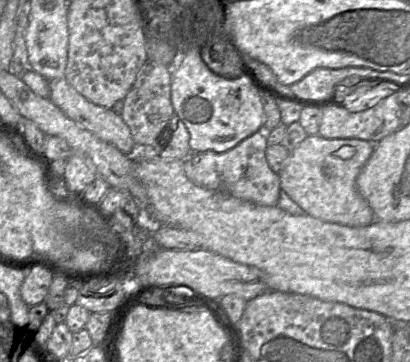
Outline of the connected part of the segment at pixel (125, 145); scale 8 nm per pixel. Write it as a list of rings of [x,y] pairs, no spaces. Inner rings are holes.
[[[64,77],[49,80],[49,87],[49,99],[54,105],[61,109],[69,119],[92,132],[102,141],[115,146],[123,154],[134,154],[135,142],[129,127],[123,121],[120,114],[115,113],[112,109],[107,109],[92,103],[71,87]]]

